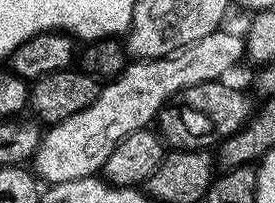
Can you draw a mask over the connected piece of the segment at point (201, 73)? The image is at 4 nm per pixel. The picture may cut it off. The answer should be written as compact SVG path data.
M225 31L212 32L198 44L176 53L172 58L130 63L124 76L118 76L104 85L101 96L93 106L84 108L44 133L35 157L36 175L42 181L45 179L49 186L96 177L115 149L131 134L146 131L177 93L184 88L220 81L221 64L246 59L246 37Z

